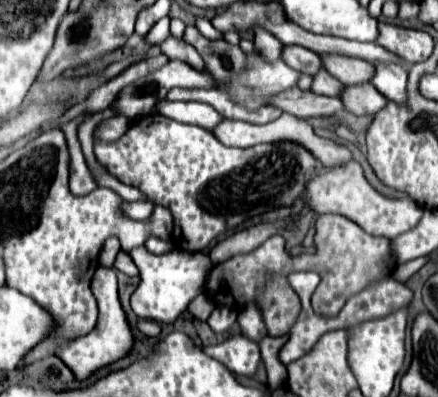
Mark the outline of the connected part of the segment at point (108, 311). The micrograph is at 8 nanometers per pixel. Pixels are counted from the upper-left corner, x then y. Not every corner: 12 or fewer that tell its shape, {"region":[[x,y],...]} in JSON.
{"region":[[116,272],[92,278],[100,316],[90,334],[56,356],[78,380],[116,362],[132,348],[118,300]]}

